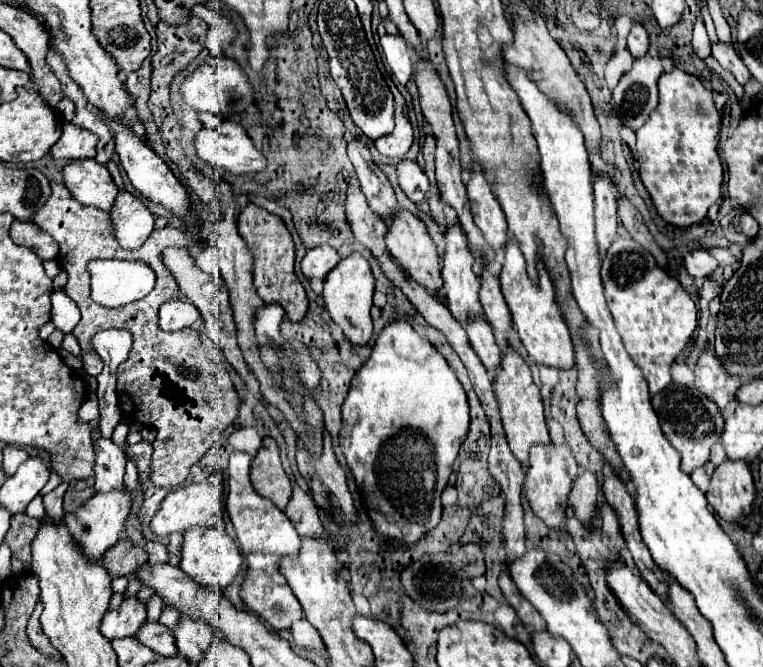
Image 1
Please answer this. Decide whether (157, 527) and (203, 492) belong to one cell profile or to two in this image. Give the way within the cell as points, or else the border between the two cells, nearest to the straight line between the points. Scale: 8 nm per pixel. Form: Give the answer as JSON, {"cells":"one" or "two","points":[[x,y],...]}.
{"cells":"one","points":[[163,525]]}

